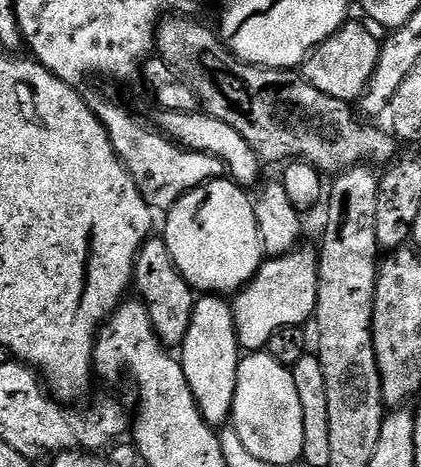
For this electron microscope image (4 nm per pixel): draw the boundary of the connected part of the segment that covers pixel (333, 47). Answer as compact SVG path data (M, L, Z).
M347 21L327 41L323 41L305 56L299 73L319 93L327 93L327 97L335 97L339 101L353 105L360 100L362 93L369 87L369 81L379 63L382 40L376 39L361 23Z

